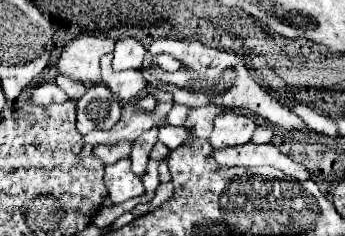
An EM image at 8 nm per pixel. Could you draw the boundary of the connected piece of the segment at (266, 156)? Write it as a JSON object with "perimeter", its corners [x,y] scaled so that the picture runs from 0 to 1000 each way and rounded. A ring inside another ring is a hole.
{"perimeter":[[[696,610],[655,636],[626,636],[620,669],[632,695],[649,703],[797,703],[812,712],[829,746],[858,763],[899,754],[899,720],[875,695],[852,686],[829,653],[817,653],[794,610]]]}

